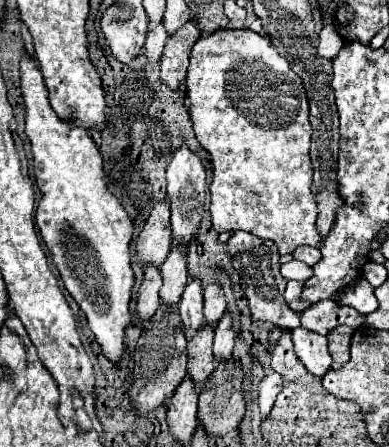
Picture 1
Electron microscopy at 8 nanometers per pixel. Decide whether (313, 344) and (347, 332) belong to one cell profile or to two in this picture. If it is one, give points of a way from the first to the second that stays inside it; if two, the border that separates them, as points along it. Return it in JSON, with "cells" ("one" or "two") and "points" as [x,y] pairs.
{"cells":"two","points":[[325,336],[328,342],[328,351],[330,352],[332,358],[331,370]]}

